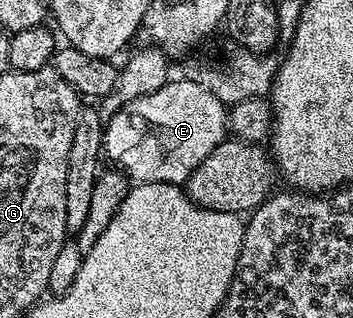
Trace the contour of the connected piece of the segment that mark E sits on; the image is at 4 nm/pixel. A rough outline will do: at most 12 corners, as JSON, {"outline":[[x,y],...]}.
{"outline":[[202,82],[118,106],[101,149],[137,183],[184,184],[226,139]]}

